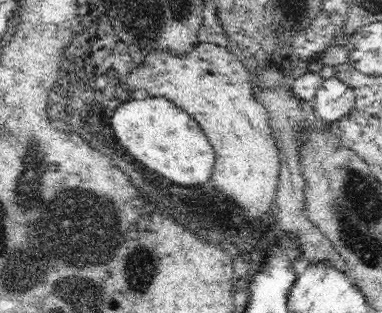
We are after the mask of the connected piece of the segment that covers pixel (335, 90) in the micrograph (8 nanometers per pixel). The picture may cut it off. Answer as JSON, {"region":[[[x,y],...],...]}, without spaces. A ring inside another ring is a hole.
{"region":[[[332,76],[323,81],[317,88],[313,109],[315,117],[321,118],[322,123],[333,125],[338,119],[346,116],[355,105],[352,86],[341,78]]]}

